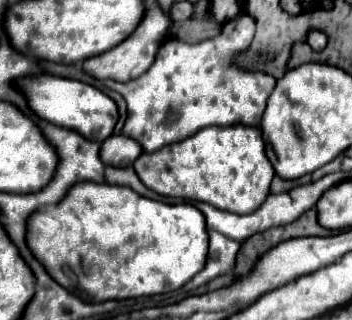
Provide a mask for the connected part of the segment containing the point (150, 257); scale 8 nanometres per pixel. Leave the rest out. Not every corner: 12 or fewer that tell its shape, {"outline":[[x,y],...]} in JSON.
{"outline":[[75,184],[29,248],[91,302],[181,288],[207,262],[191,204]]}

